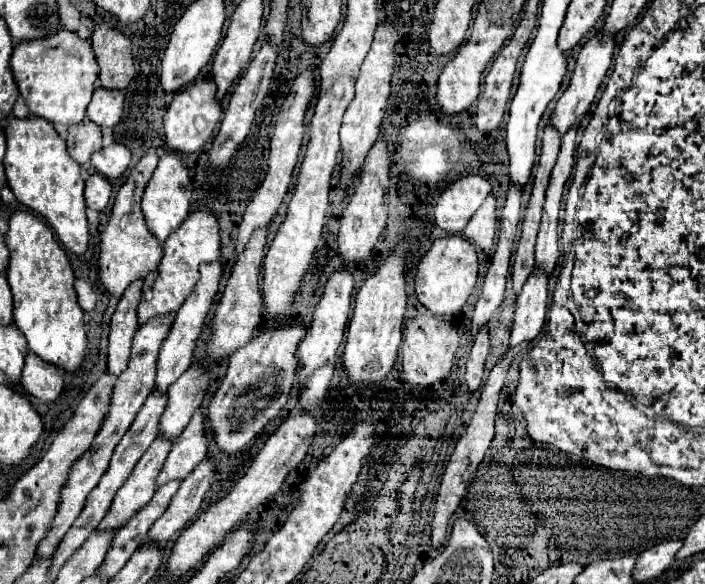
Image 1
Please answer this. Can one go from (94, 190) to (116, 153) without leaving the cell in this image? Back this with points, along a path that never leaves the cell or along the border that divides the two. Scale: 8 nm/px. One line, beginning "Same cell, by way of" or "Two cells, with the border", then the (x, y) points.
Two cells, with the border (93, 171), (102, 174), (103, 176), (105, 176), (105, 178), (108, 178), (110, 180)

